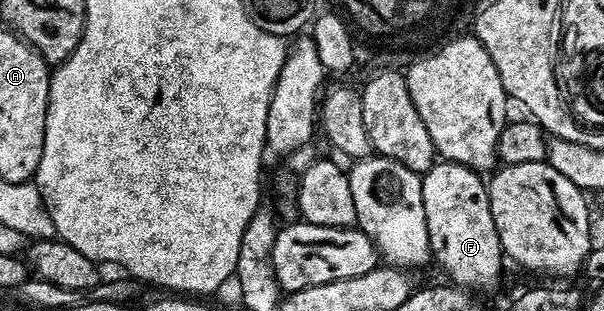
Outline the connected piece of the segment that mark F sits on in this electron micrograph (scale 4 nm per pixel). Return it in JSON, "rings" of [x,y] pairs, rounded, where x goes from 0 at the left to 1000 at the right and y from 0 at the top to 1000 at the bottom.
{"rings":[[[724,518],[699,566],[699,659],[705,659],[715,833],[748,894],[743,900],[788,942],[825,920],[831,810],[803,579],[763,524]]]}

